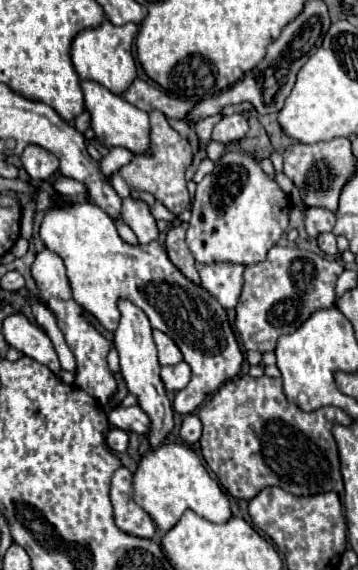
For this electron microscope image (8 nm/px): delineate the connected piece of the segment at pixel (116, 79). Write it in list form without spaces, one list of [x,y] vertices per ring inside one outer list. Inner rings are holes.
[[[104,21],[96,29],[86,29],[78,33],[72,41],[72,63],[80,81],[96,81],[116,95],[122,95],[124,91],[128,91],[128,87],[136,79],[136,61],[132,55],[136,31],[138,31],[138,25],[134,23],[116,27],[110,21]]]

